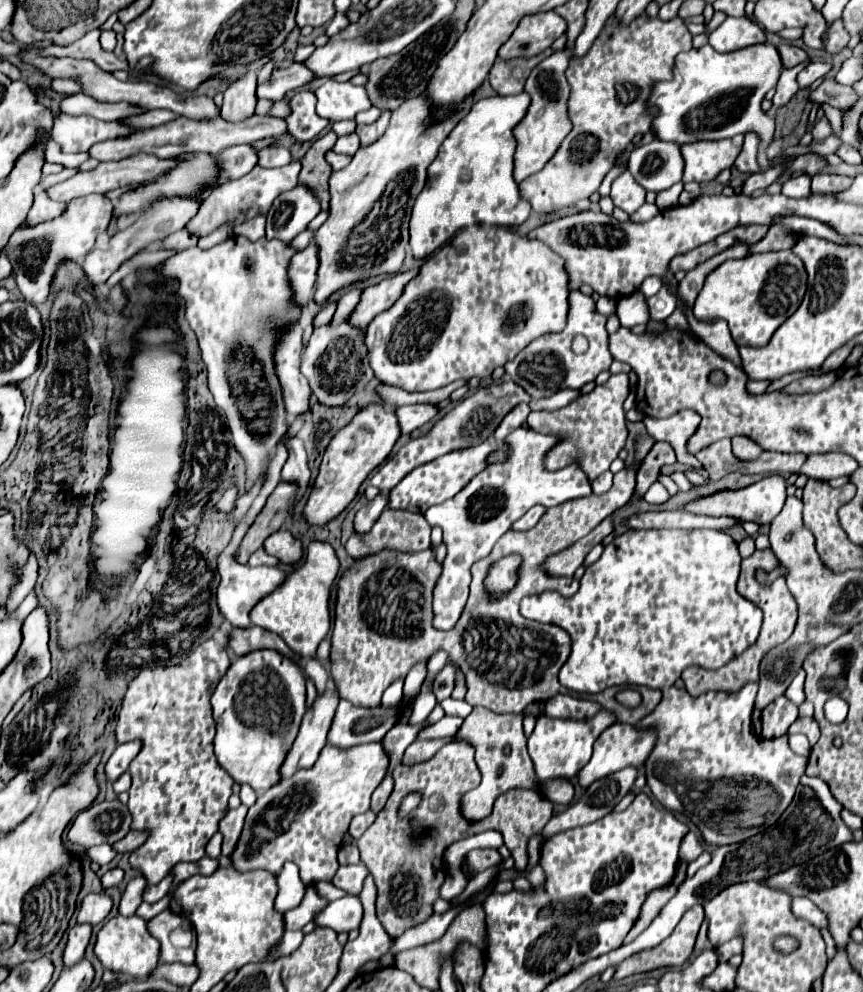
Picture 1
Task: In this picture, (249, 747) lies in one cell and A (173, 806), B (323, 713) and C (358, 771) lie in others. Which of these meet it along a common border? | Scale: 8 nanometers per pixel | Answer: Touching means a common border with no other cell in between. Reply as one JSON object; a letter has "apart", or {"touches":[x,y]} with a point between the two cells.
{"A":{"touches":[214,726]},"B":{"touches":[292,745]},"C":{"touches":[271,786]}}

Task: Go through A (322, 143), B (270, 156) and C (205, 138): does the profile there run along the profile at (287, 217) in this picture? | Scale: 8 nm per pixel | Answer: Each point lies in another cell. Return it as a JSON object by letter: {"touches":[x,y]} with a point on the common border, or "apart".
{"A":{"touches":[313,193]},"B":"apart","C":"apart"}

